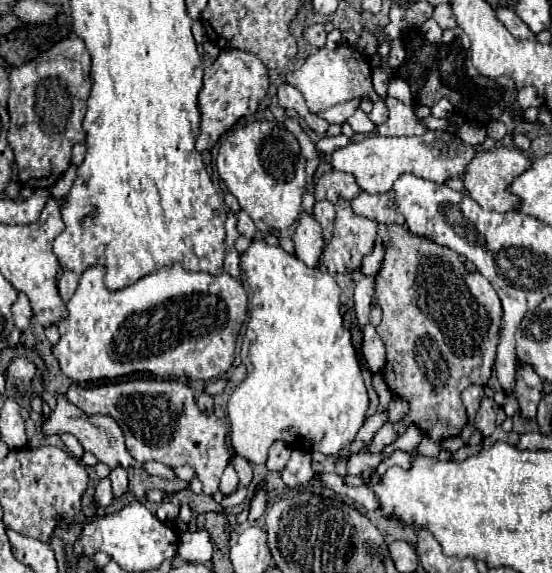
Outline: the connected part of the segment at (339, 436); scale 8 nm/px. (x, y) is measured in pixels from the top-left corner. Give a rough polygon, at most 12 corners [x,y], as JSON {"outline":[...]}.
{"outline":[[242,254],[230,444],[334,456],[370,398],[336,280]]}

